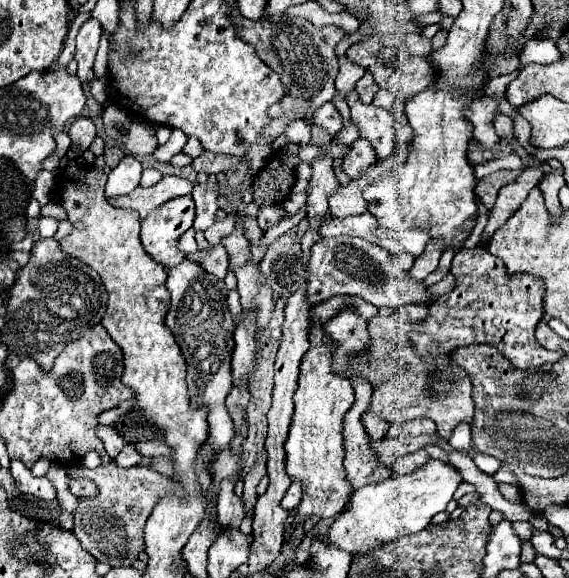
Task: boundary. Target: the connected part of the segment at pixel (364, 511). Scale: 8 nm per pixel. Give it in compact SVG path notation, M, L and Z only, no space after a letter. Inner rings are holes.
M431 459L425 467L419 467L409 475L389 477L381 483L355 489L349 499L349 505L331 523L327 541L329 545L339 547L351 553L351 557L355 557L355 555L367 555L371 549L389 543L395 537L419 533L423 527L431 523L435 513L445 511L447 503L453 499L453 493L461 485L461 481L463 477L455 467Z

